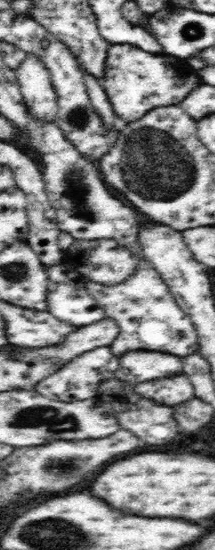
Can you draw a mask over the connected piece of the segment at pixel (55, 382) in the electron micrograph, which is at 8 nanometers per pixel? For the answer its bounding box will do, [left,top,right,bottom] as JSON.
[37,346,119,402]

